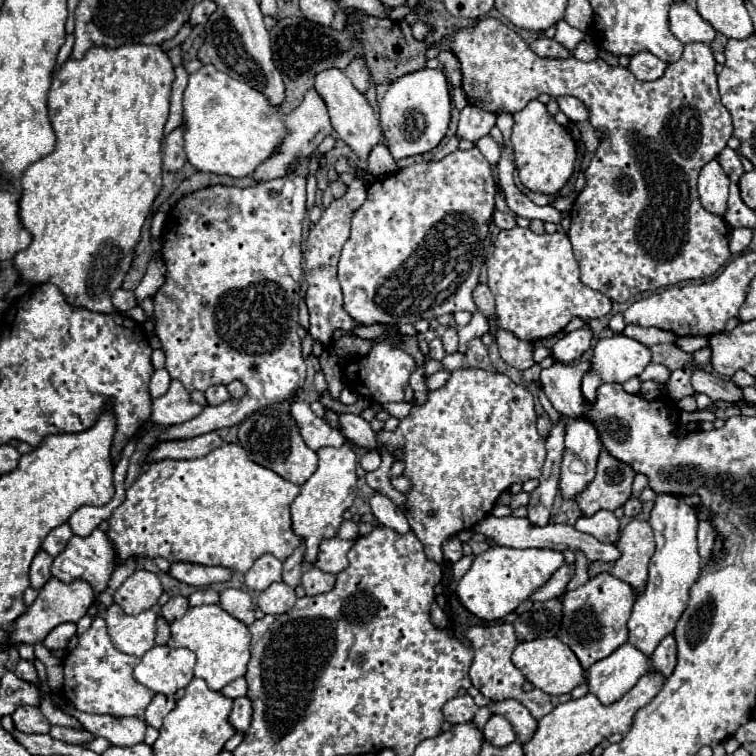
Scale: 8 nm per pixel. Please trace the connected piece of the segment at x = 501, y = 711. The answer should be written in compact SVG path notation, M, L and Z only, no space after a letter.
M516 699L494 701L494 703L478 709L478 713L476 713L476 717L474 717L472 721L482 729L492 715L502 715L502 717L506 717L506 719L512 723L512 727L514 727L514 731L516 731L516 739L518 739L520 743L528 741L528 739L534 735L536 725L538 725L538 721L530 715L530 711L528 711L520 701L516 701Z

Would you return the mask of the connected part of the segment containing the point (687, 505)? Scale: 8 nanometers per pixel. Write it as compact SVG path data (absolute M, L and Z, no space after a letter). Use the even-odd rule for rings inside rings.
M658 495L650 515L650 525L656 537L656 553L650 559L646 591L636 599L628 621L628 643L640 649L646 657L650 657L656 651L656 645L674 631L676 621L686 609L688 591L700 573L700 555L696 551L698 519L692 509L694 505L698 505L698 497L676 499L672 495Z

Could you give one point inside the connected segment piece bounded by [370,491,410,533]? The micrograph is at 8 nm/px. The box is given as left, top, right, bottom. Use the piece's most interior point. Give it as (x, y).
(387, 513)

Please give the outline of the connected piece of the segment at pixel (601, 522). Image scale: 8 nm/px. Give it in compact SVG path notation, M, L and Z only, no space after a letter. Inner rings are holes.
M598 511L592 517L580 517L574 527L604 543L616 543L620 537L620 523L612 511Z

